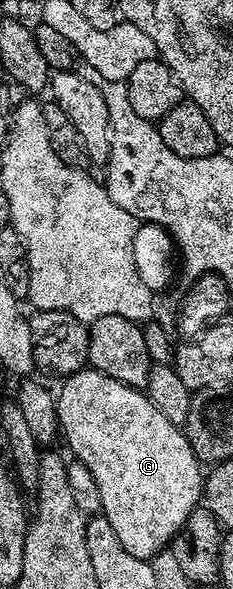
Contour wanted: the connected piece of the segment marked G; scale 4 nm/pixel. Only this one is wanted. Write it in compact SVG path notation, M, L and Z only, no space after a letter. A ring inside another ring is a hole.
M92 367L72 373L60 385L61 394L58 392L55 397L59 433L63 441L65 437L76 460L82 461L87 471L91 471L99 487L101 513L111 523L115 535L119 535L119 543L123 543L133 557L144 561L153 559L184 529L191 511L198 508L203 497L202 462L197 460L184 432L173 425L142 390L132 389Z

